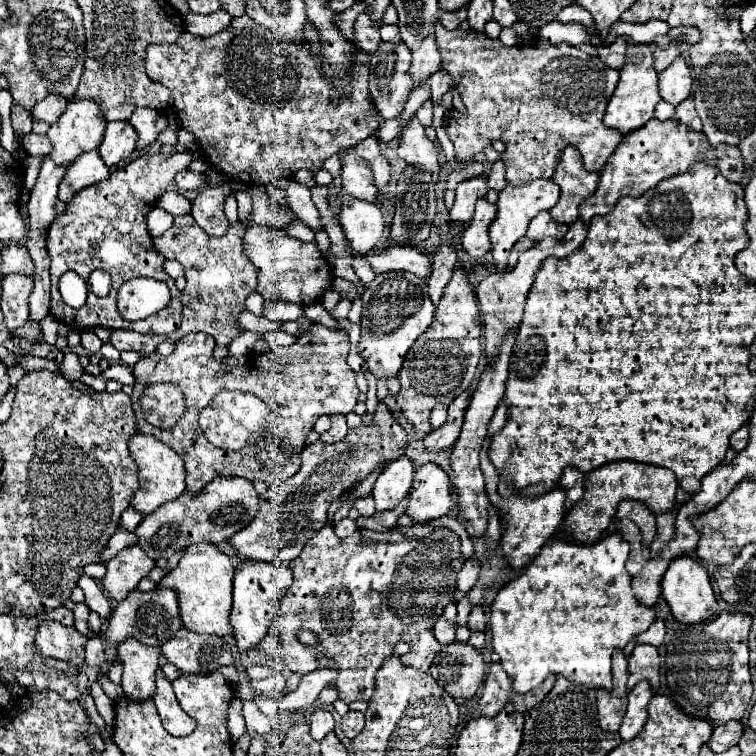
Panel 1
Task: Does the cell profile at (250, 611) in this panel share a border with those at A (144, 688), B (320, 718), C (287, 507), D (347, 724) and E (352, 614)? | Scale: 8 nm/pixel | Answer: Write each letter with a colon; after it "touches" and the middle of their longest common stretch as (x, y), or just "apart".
A: apart
B: apart
C: touches (262, 561)
D: apart
E: touches (290, 584)

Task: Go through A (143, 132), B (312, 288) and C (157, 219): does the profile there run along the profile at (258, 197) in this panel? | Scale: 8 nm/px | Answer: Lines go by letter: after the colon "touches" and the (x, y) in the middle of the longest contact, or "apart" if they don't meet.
A: apart
B: touches (268, 225)
C: apart

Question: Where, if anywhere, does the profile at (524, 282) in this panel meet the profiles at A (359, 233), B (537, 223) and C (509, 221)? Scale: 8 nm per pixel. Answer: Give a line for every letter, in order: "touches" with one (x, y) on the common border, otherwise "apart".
A: apart
B: touches (554, 237)
C: touches (501, 272)

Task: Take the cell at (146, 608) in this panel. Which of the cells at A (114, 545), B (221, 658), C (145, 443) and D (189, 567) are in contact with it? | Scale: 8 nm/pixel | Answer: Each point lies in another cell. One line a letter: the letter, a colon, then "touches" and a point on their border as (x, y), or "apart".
A: apart
B: touches (171, 637)
C: apart
D: touches (176, 599)

